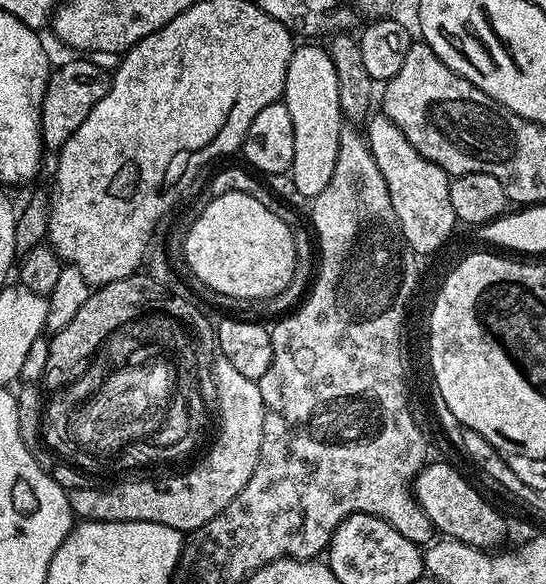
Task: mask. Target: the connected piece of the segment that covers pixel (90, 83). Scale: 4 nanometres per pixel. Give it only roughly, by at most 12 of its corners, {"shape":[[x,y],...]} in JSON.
{"shape":[[87,57],[54,68],[41,105],[47,149],[58,149],[107,92]]}

